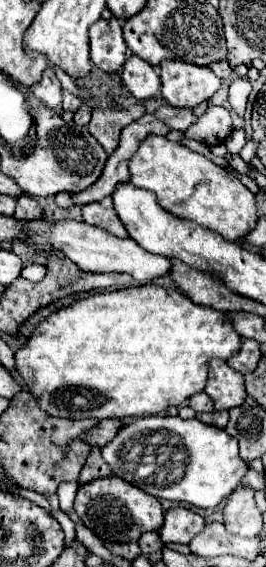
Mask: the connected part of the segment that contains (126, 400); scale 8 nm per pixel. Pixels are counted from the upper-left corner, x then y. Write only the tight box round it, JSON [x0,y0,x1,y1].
[16,283,242,419]

